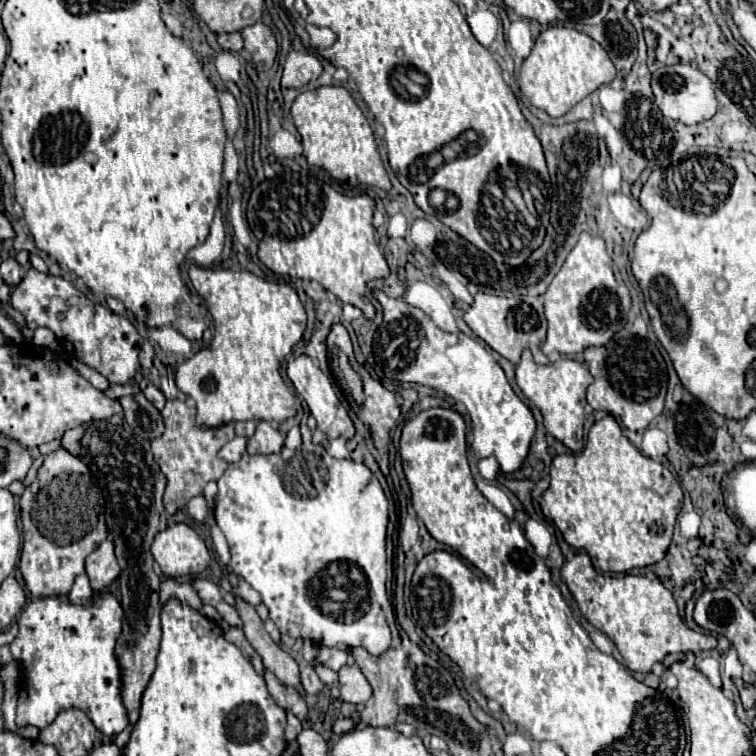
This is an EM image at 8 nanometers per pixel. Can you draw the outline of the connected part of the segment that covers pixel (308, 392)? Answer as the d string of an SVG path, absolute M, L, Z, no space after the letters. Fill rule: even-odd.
M300 354L296 358L292 358L288 362L288 378L294 382L296 386L296 392L306 400L312 416L316 418L318 422L318 428L328 436L328 438L338 438L342 432L344 432L344 438L352 438L354 436L354 424L346 412L346 408L342 406L342 402L338 400L336 392L334 392L334 386L332 386L332 380L312 362L310 356L306 354Z

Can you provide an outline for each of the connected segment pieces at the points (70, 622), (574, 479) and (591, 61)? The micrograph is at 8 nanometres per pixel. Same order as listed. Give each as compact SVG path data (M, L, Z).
M100 592L92 604L74 606L62 598L36 598L18 618L18 636L10 644L14 660L22 668L20 694L18 694L18 726L50 726L54 718L68 708L78 708L88 714L94 726L106 734L116 736L128 726L128 714L122 702L122 670L114 654L116 638L122 630L122 608L110 592Z
M608 414L594 422L588 432L588 442L580 454L564 454L552 460L550 488L542 494L540 508L546 518L562 532L564 540L574 548L584 548L604 572L628 572L656 564L664 558L670 542L676 516L682 508L682 488L668 468L640 454L636 446L622 434L618 422Z
M548 28L540 32L530 56L524 60L518 76L520 92L536 108L542 108L550 116L564 116L582 98L592 94L602 84L610 84L616 76L616 68L606 50L590 36L574 28Z

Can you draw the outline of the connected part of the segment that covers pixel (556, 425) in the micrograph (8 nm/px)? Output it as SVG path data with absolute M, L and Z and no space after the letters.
M530 350L522 352L522 360L516 366L516 384L522 394L542 412L544 428L572 452L580 452L584 446L584 408L586 408L586 388L592 384L592 374L588 368L576 360L560 358L558 362L540 366L532 360Z

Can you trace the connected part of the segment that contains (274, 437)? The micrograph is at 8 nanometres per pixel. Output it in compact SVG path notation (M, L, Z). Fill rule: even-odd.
M258 422L256 434L248 440L250 454L278 454L284 446L282 434L268 422Z

